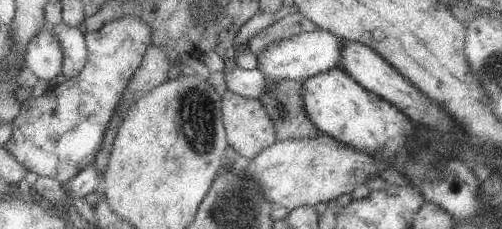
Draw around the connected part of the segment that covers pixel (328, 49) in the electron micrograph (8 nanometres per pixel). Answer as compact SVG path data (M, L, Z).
M319 28L317 31L303 32L293 38L277 41L269 45L269 48L258 56L261 69L268 77L273 77L277 81L303 81L319 73L328 72L333 67L338 67L343 49L342 38L329 33L329 30Z

